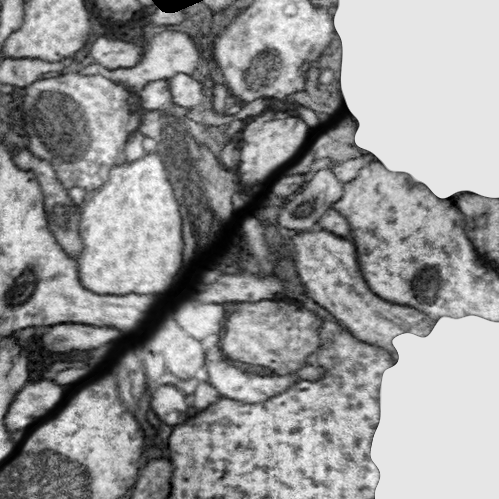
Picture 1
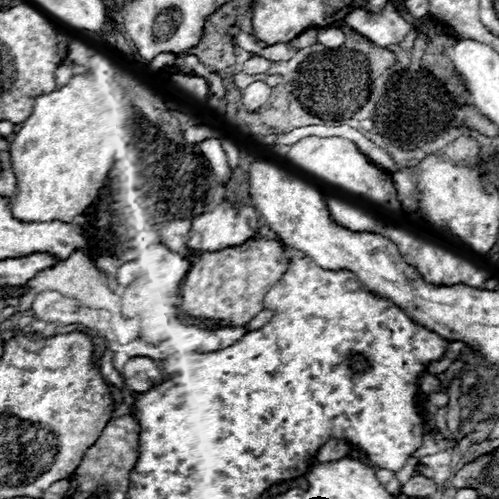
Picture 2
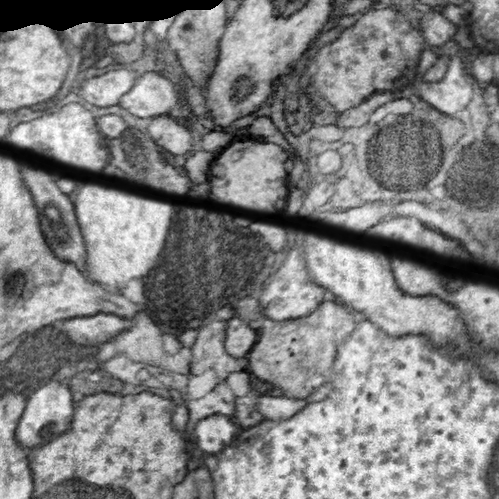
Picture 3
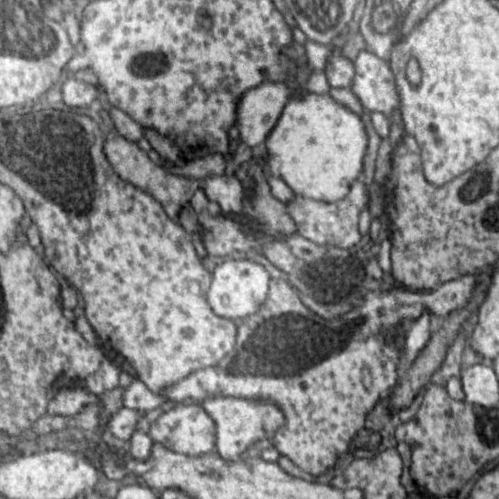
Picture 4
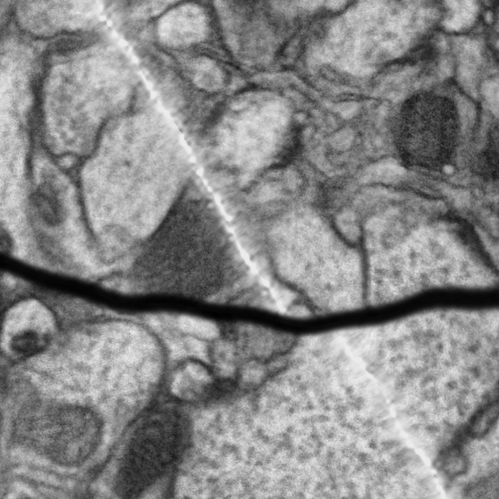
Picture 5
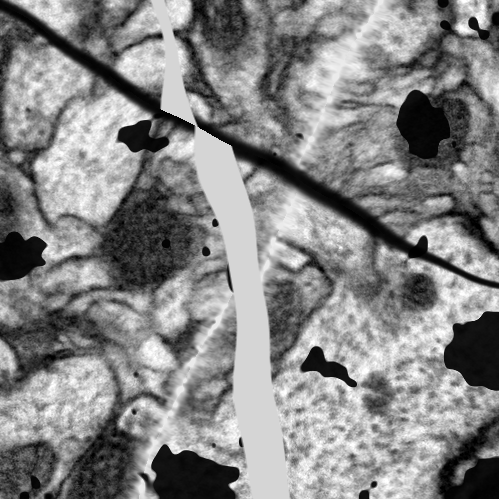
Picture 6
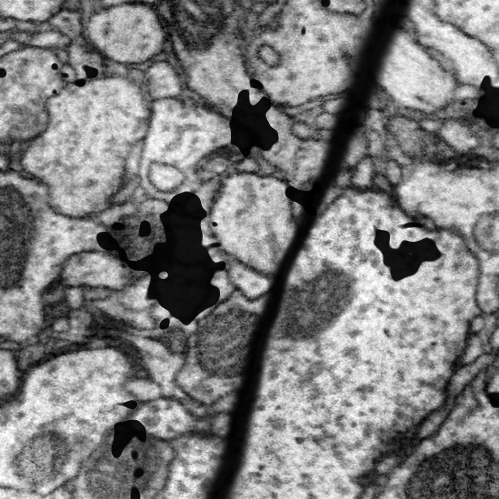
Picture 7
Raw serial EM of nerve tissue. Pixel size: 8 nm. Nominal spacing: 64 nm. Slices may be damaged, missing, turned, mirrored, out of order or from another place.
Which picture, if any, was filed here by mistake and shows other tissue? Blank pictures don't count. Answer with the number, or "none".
4

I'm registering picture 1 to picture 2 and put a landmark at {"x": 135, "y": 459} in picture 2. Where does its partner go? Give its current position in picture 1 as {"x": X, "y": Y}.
{"x": 168, "y": 497}

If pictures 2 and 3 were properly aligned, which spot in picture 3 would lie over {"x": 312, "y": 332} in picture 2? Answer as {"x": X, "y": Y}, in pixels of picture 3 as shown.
{"x": 379, "y": 406}

